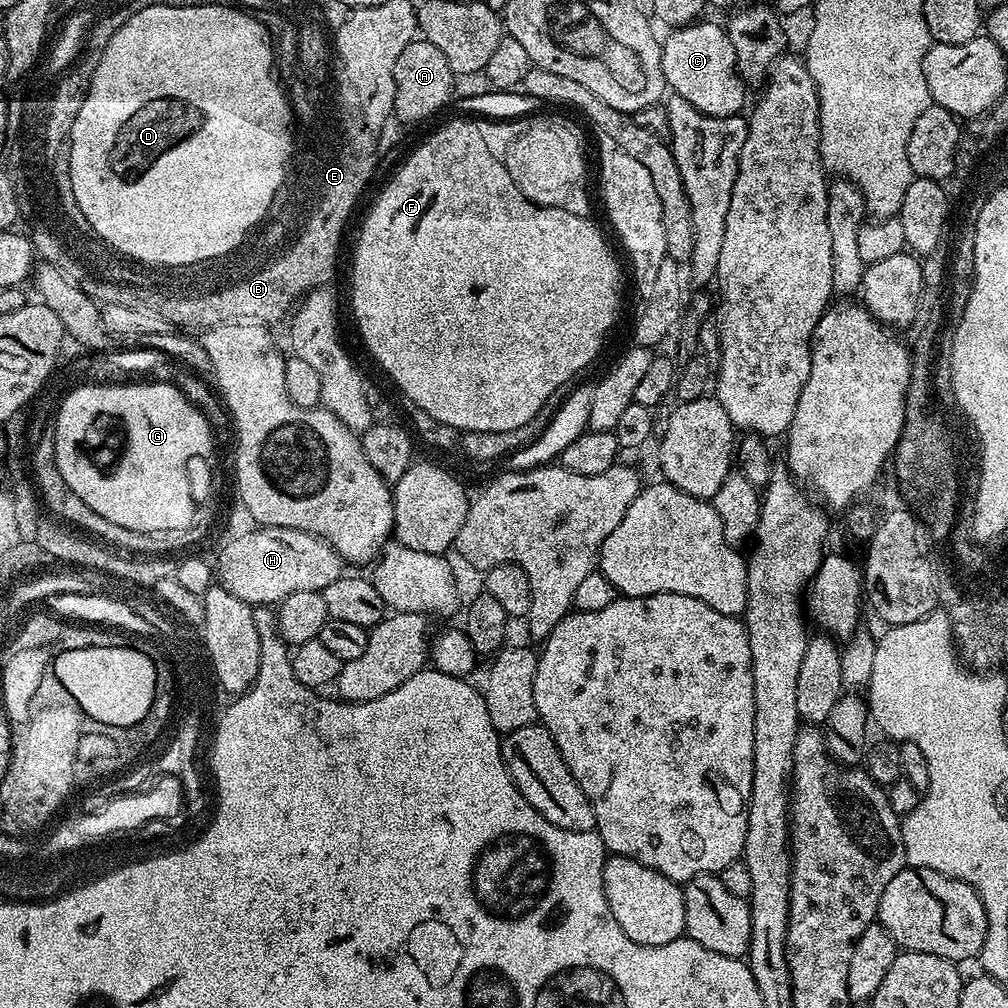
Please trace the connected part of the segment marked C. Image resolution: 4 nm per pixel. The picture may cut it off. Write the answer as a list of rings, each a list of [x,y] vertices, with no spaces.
[[[693,22],[680,27],[668,37],[663,37],[660,57],[664,83],[675,95],[686,98],[707,116],[734,116],[744,104],[745,81],[736,70],[736,55],[727,31],[716,24]]]

